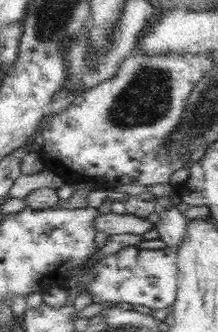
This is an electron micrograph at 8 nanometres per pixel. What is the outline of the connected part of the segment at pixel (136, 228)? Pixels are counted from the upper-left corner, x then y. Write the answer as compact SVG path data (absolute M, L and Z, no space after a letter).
M114 212L96 214L93 219L94 231L102 231L108 236L120 233L143 234L154 225L148 220L133 215L116 214Z

